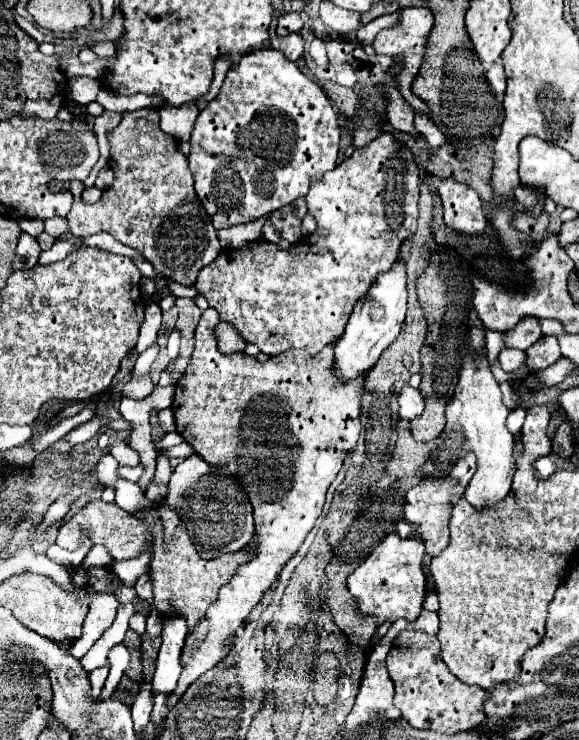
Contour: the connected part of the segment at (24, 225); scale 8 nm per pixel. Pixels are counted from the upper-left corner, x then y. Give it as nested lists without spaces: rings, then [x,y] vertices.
[[[18,220],[18,224],[30,236],[40,236],[44,232],[44,222],[42,220]]]

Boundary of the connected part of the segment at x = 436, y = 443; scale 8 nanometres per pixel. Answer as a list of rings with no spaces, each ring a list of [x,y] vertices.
[[[468,346],[468,352],[470,352],[470,356],[466,356],[462,360],[460,378],[458,378],[456,390],[454,390],[454,396],[446,406],[446,418],[448,418],[446,428],[428,446],[430,446],[432,462],[438,462],[438,464],[456,464],[468,452],[476,454],[478,468],[476,468],[476,474],[472,476],[472,480],[468,482],[464,496],[476,510],[484,510],[484,508],[492,508],[494,504],[504,500],[512,488],[514,436],[506,430],[506,418],[512,410],[508,410],[502,404],[500,386],[490,372],[488,360],[484,358],[478,362],[474,358],[472,346]]]

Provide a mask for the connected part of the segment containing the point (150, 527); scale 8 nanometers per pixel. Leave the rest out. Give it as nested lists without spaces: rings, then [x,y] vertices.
[[[94,500],[80,508],[60,528],[56,544],[66,550],[76,550],[82,532],[86,532],[94,544],[106,546],[114,560],[134,558],[148,546],[152,550],[152,562],[148,572],[154,584],[154,604],[160,616],[164,618],[172,614],[184,614],[188,620],[188,628],[202,620],[206,608],[214,602],[214,596],[218,596],[218,588],[230,582],[234,568],[238,568],[242,560],[250,560],[250,556],[246,556],[246,552],[242,550],[234,554],[224,554],[214,560],[202,560],[194,544],[190,542],[180,516],[164,500],[144,516],[128,514],[122,508],[118,508],[116,502]]]

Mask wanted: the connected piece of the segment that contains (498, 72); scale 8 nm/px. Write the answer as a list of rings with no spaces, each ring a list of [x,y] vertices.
[[[496,62],[496,64],[486,72],[486,80],[488,80],[488,84],[490,84],[490,88],[494,90],[496,96],[502,96],[505,93],[507,77],[500,62]]]

